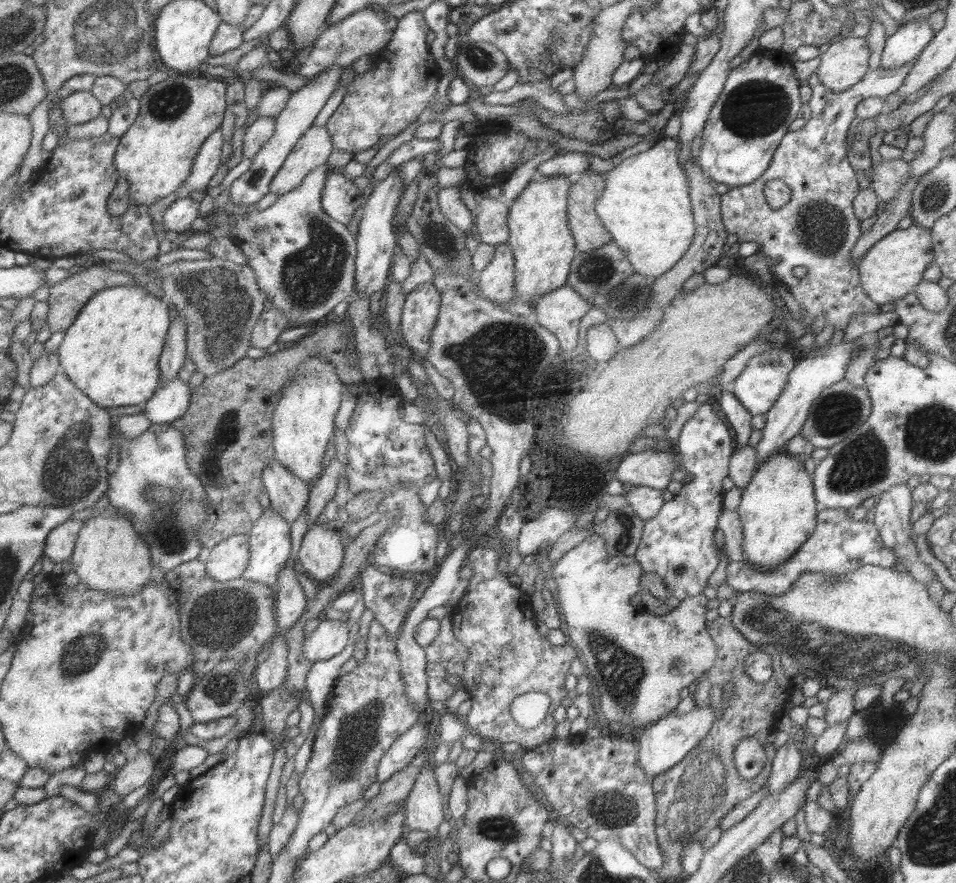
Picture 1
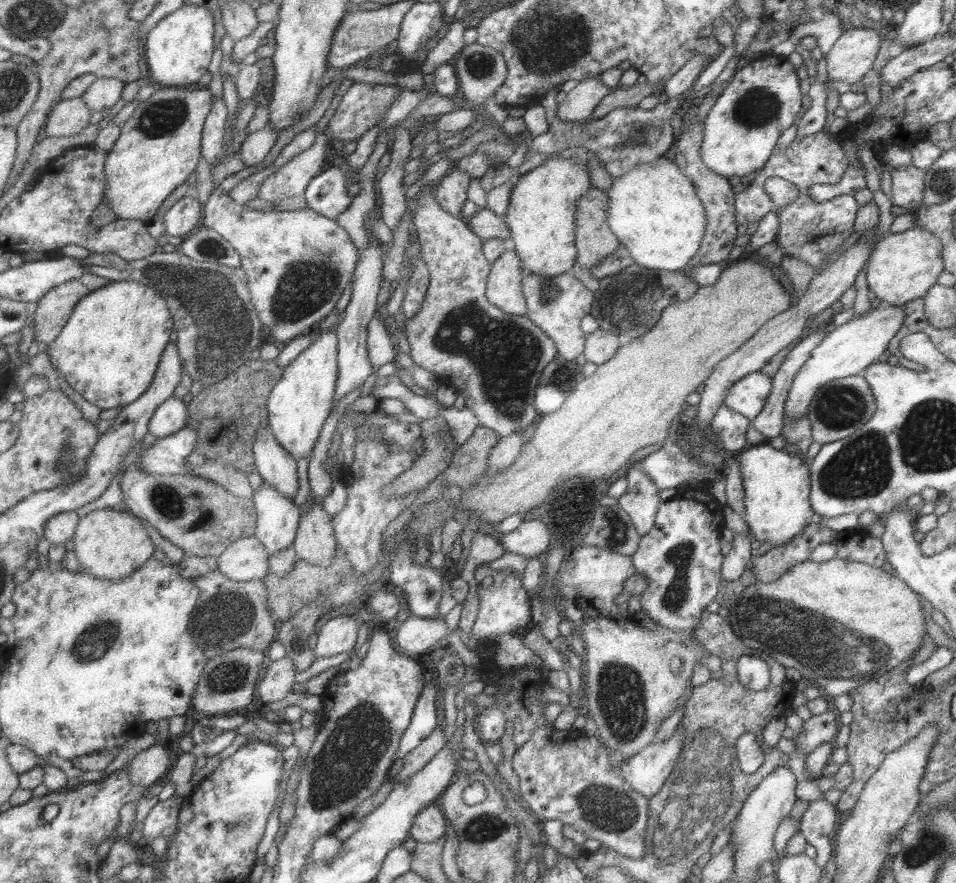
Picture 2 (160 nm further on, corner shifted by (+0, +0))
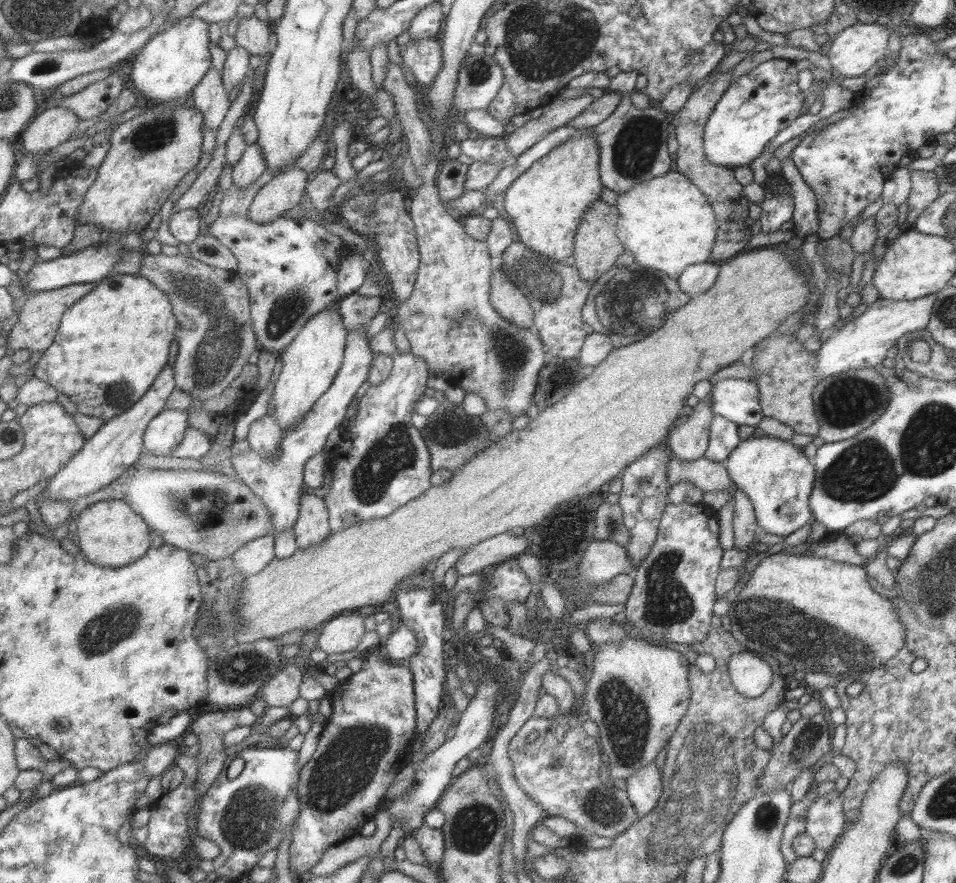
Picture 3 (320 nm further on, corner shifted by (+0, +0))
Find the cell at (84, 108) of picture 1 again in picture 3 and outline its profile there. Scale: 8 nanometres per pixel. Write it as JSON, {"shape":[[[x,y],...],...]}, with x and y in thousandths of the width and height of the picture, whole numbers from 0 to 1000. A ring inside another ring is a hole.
{"shape":[[[65,120],[54,121],[37,131],[20,157],[31,172],[56,170],[74,159],[83,138],[85,135],[75,125]]]}

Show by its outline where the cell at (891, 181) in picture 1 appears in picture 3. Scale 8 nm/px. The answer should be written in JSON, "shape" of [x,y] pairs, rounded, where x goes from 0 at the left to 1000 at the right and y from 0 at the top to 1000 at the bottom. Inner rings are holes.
{"shape":[[[952,194],[953,214],[948,230],[950,241],[947,249],[939,255],[942,263],[955,256],[957,248],[968,238],[968,234],[981,222],[980,200],[976,194]]]}

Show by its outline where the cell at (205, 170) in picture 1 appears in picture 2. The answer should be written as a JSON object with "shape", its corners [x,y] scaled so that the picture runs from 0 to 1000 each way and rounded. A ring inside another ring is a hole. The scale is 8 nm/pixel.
{"shape":[[[225,110],[225,119],[219,128],[218,136],[212,143],[210,156],[210,179],[219,186],[224,186],[226,179],[233,172],[233,157],[236,153],[240,122],[232,110]]]}

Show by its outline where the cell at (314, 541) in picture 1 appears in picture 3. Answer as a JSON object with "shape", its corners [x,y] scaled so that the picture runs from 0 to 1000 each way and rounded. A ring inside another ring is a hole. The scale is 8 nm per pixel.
{"shape":[[[322,555],[317,556],[314,562],[313,584],[305,600],[312,621],[334,618],[347,604],[346,598],[343,596],[343,576],[339,565],[327,561]]]}

